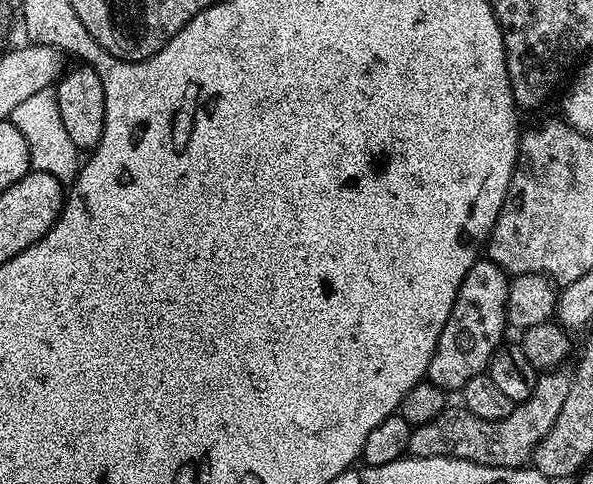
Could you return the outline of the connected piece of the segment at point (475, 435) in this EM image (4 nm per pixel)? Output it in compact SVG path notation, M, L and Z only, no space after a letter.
M566 369L541 372L534 380L534 392L523 403L516 403L512 413L500 417L500 421L484 421L484 417L476 417L476 413L461 405L447 406L440 417L414 428L412 437L408 437L408 452L415 459L448 457L489 467L527 466L534 458L536 445L540 445L552 425L556 425L560 408L568 401L571 382L571 372L569 375Z

